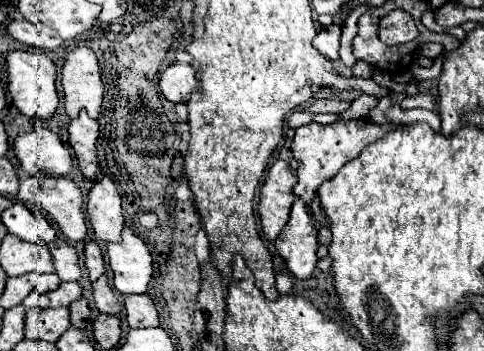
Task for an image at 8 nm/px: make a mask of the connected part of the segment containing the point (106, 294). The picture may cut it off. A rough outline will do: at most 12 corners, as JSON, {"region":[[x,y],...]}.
{"region":[[102,275],[92,283],[100,313],[118,315],[120,299]]}

